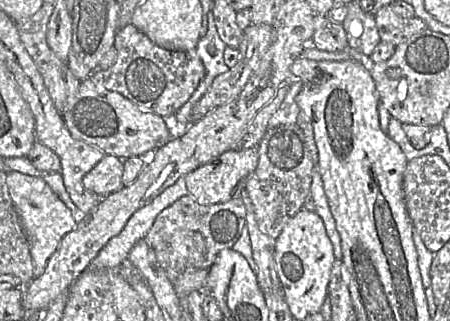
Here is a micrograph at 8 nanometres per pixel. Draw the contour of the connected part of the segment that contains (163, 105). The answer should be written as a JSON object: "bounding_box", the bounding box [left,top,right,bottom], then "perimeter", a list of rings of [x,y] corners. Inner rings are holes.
{"bounding_box":[91,24,206,118],"perimeter":[[[132,24],[117,31],[115,63],[107,70],[96,70],[91,76],[96,84],[120,93],[138,108],[172,118],[196,91],[206,71],[196,50],[168,50],[158,46]]]}

